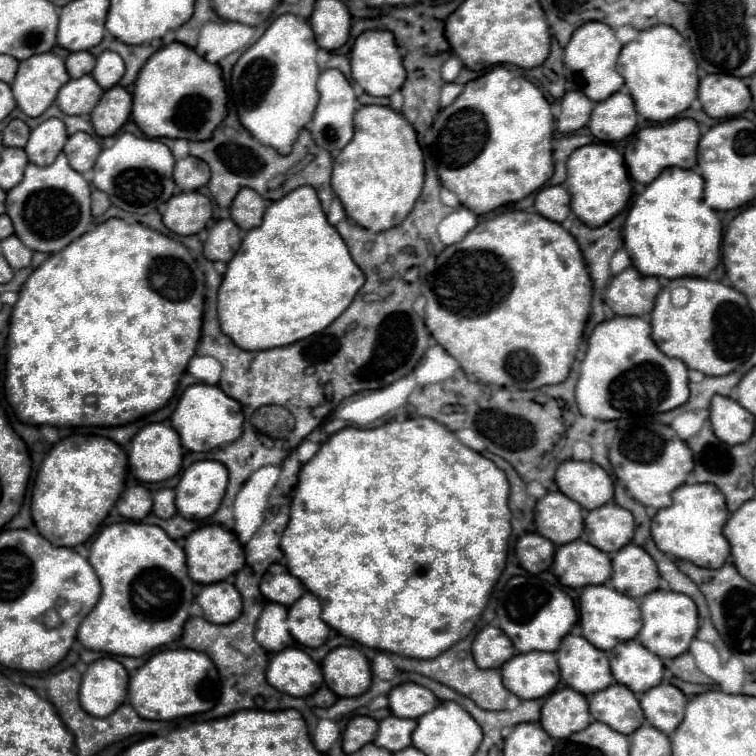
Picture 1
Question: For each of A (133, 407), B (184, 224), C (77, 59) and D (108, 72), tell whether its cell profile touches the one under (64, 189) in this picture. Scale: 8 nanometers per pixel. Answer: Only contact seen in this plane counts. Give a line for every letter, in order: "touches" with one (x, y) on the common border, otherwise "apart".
A: touches (71, 241)
B: apart
C: apart
D: apart

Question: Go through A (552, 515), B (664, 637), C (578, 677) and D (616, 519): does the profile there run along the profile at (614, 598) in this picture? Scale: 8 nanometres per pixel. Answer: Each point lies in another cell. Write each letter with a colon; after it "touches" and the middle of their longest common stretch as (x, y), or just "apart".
A: apart
B: touches (641, 620)
C: touches (592, 643)
D: apart

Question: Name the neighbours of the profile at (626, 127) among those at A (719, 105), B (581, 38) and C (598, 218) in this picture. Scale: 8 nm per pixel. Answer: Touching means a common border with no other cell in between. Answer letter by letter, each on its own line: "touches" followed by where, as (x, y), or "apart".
A: apart
B: touches (608, 96)
C: touches (601, 141)

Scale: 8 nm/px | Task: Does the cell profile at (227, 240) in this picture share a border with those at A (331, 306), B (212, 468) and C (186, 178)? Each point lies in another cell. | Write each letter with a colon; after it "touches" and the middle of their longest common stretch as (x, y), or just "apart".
A: touches (237, 248)
B: apart
C: apart

